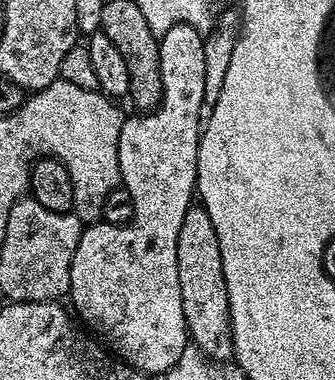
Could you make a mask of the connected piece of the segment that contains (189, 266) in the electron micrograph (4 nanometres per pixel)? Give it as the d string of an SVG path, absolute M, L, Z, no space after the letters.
M192 203L185 211L181 231L177 234L177 279L181 279L181 311L185 311L187 334L193 345L213 362L230 362L235 348L231 338L225 267L221 263L217 231L213 231L213 219L209 219L199 203Z

